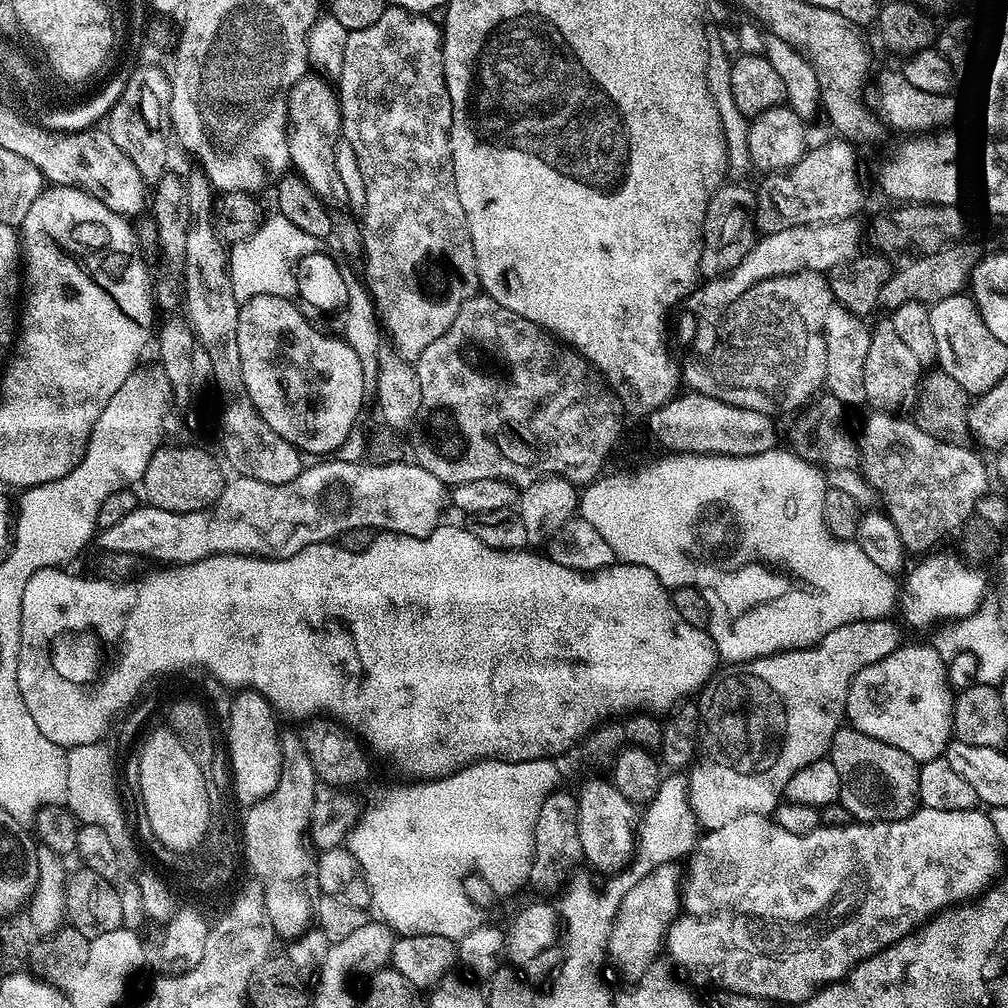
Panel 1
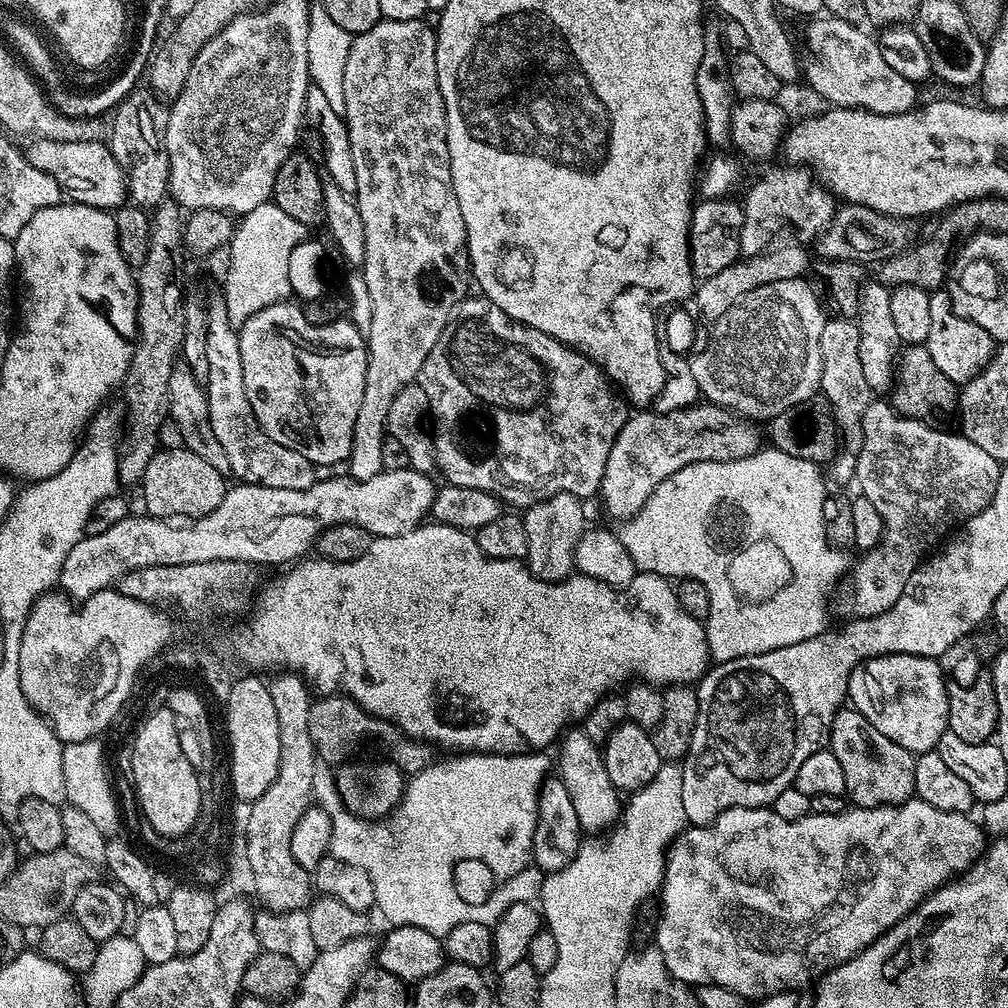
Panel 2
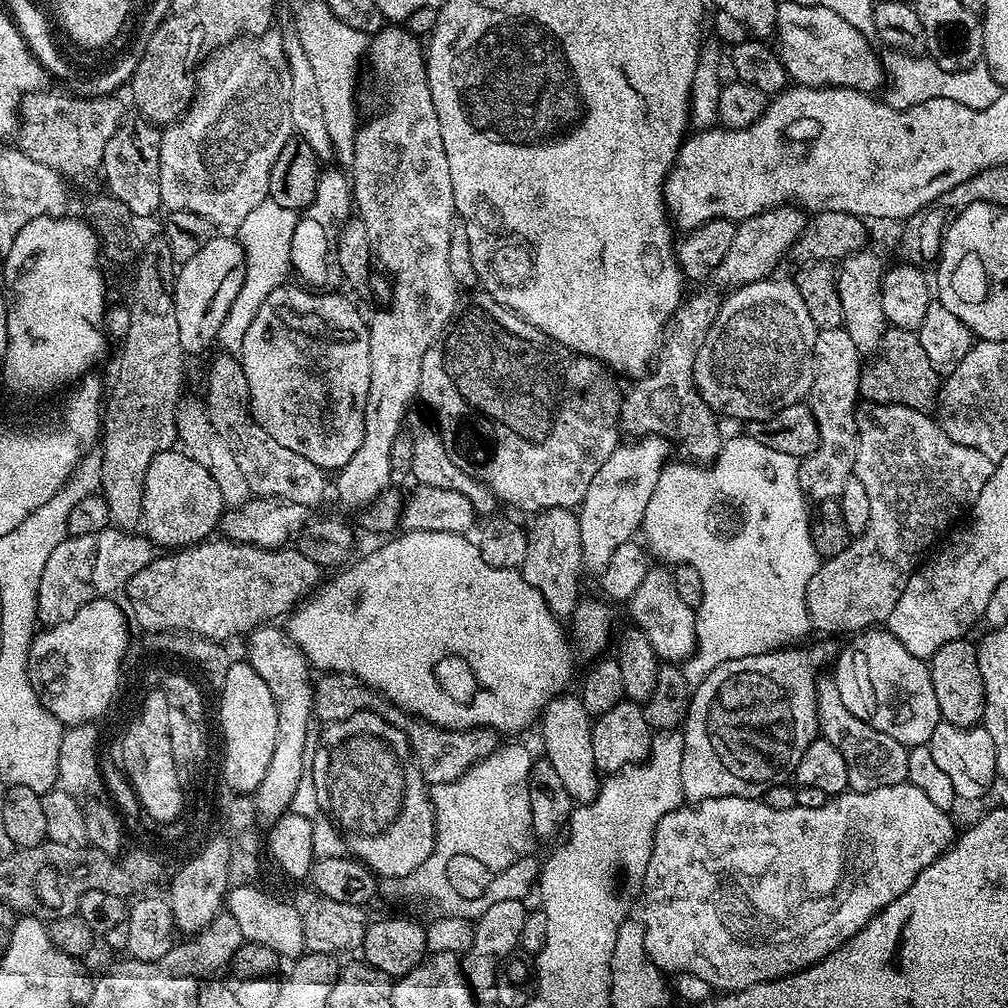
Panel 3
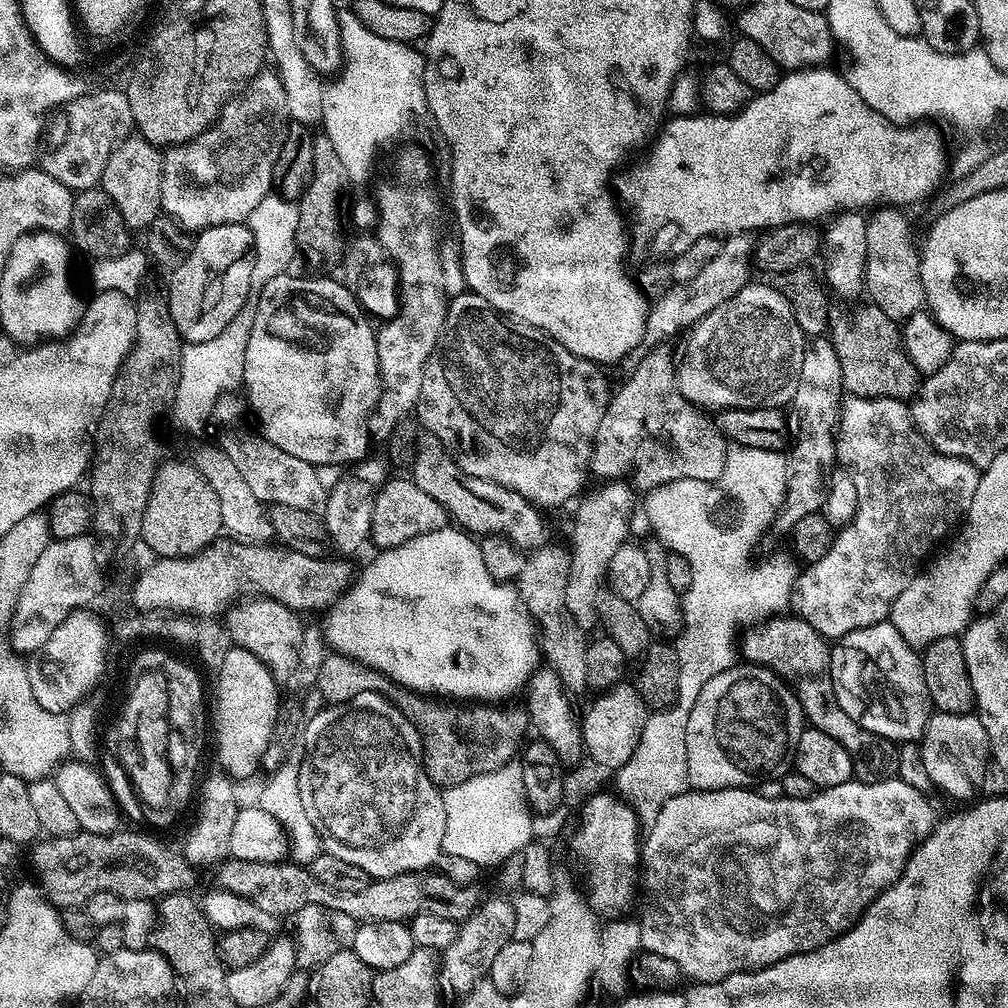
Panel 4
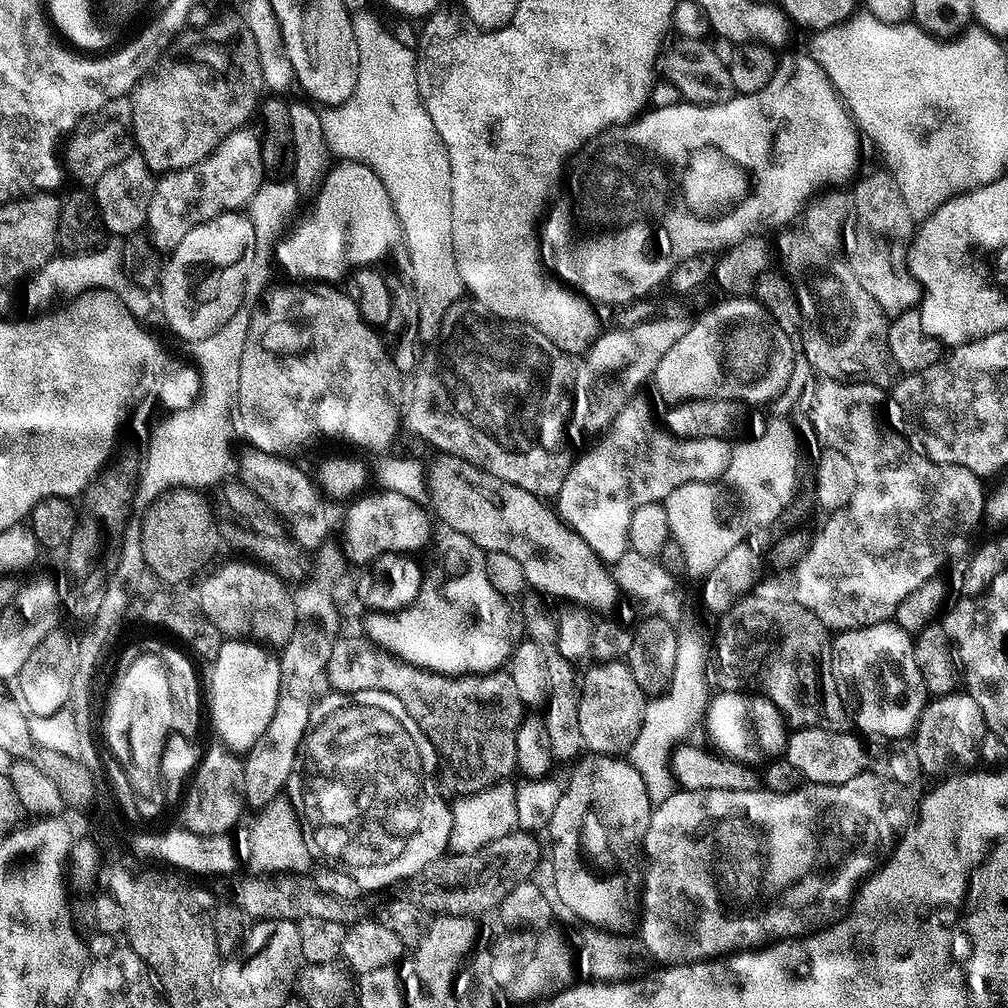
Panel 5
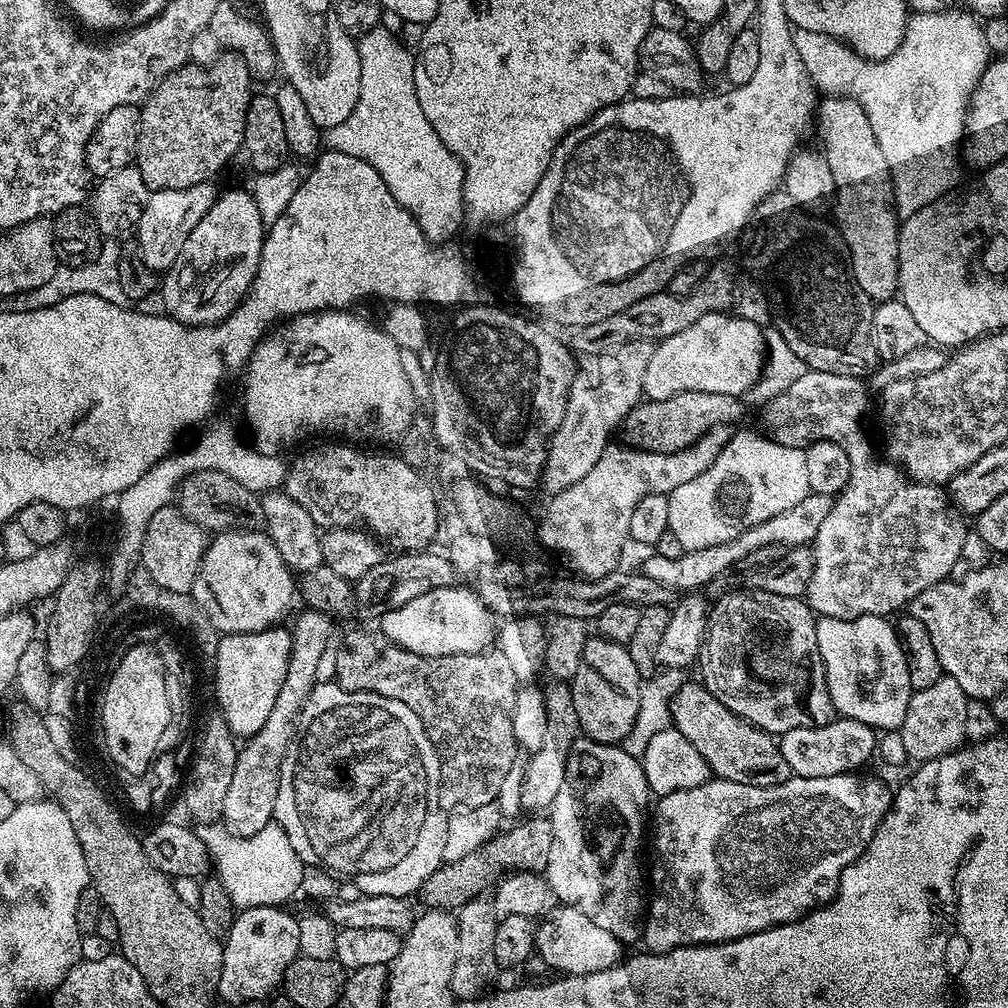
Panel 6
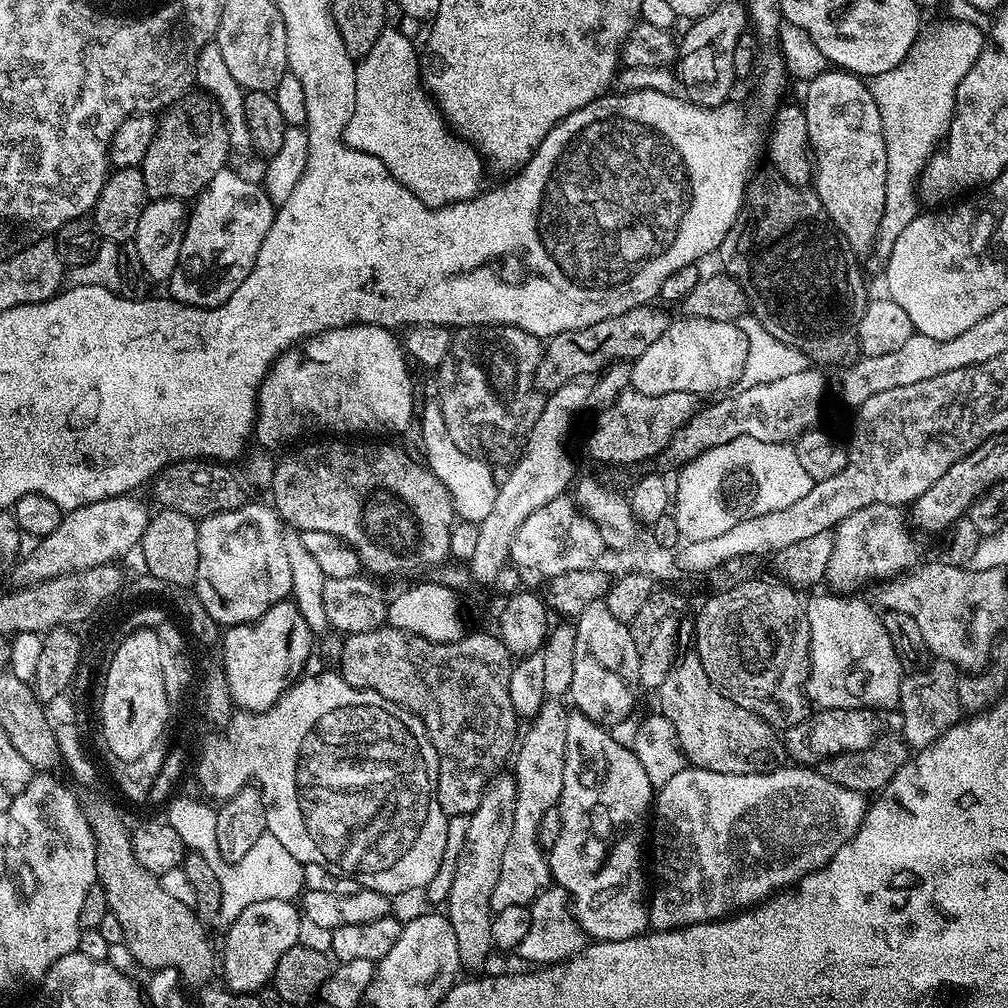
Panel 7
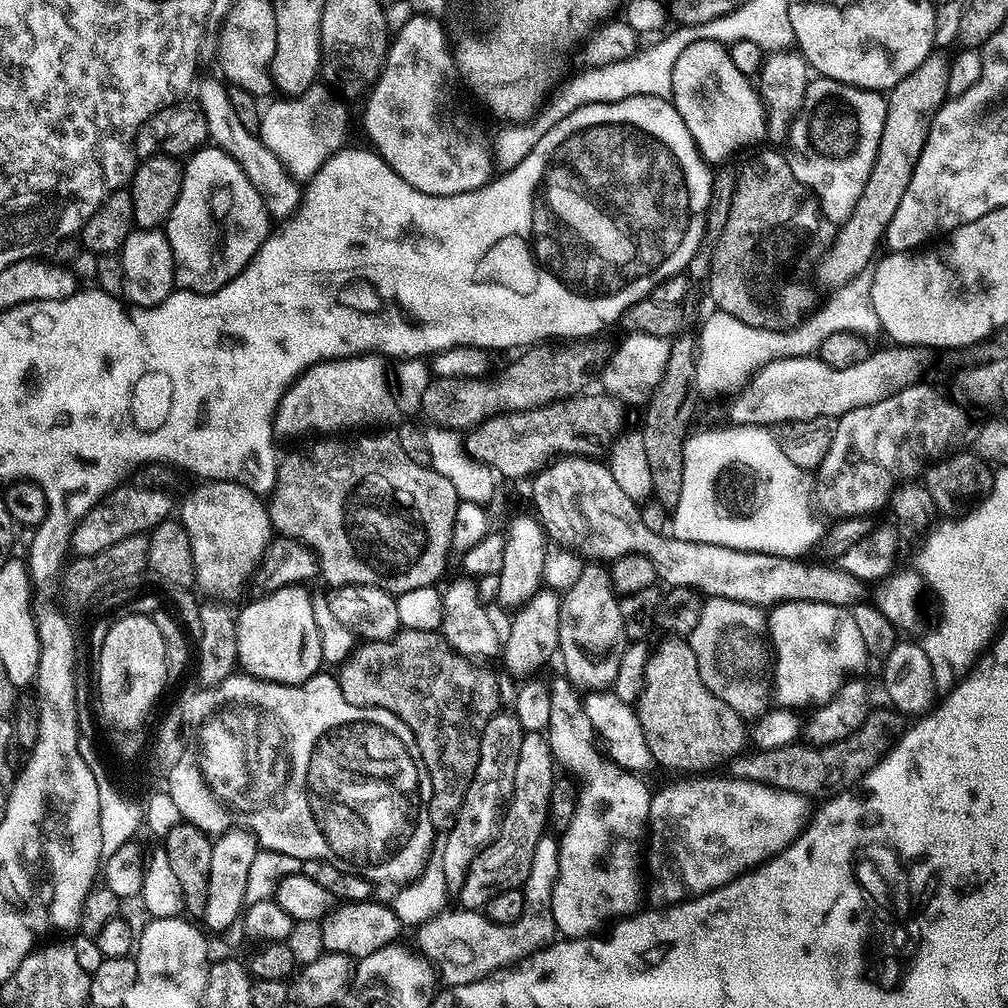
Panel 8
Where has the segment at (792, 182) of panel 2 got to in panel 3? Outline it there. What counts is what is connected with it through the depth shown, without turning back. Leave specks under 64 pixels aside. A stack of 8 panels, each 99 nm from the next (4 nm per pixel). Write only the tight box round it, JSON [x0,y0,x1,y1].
[714,206,806,290]

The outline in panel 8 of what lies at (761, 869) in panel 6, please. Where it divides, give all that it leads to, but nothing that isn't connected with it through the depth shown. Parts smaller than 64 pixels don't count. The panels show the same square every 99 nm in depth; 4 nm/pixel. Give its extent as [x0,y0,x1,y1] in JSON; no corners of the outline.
[646,774,809,908]

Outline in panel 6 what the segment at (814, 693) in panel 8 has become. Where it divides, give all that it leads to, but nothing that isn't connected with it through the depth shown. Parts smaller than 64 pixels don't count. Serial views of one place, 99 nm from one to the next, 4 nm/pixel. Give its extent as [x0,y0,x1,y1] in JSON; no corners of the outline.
[817,616,914,730]

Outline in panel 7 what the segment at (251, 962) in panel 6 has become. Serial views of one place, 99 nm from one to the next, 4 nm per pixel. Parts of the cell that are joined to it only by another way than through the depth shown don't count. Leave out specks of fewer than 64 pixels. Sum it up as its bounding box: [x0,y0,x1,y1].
[220,899,301,995]

